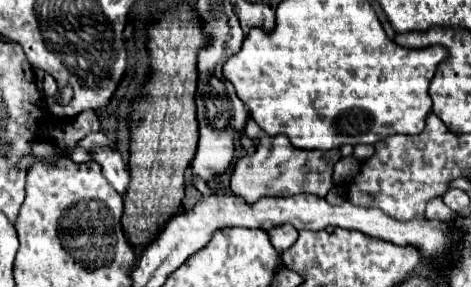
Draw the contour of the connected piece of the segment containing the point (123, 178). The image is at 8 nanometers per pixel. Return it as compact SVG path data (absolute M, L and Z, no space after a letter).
M94 147L94 149L90 149L90 153L92 153L94 161L100 163L102 173L104 173L104 177L112 183L112 187L114 187L120 195L124 195L124 189L126 189L126 185L128 185L128 181L130 181L130 175L128 175L128 171L126 171L126 165L122 163L120 153L118 153L118 151L112 151L112 149L108 149L108 147L102 147L102 149L96 149L96 147Z

